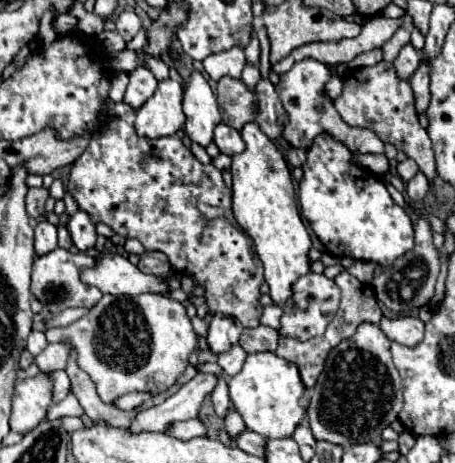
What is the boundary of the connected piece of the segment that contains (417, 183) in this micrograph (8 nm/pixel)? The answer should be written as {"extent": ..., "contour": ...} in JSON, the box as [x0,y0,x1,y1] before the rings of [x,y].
{"extent":[407,172,429,202],"contour":[[[417,172],[417,174],[407,182],[407,194],[409,194],[409,198],[415,200],[415,202],[423,200],[425,194],[427,194],[427,190],[429,190],[429,180],[427,180],[427,176],[425,176],[423,172]]]}

